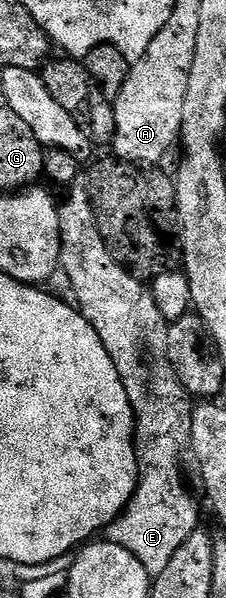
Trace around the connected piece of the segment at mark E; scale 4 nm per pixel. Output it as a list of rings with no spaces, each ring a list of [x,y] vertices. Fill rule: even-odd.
[[[77,182],[71,185],[69,192],[72,193],[68,201],[59,205],[60,268],[72,283],[75,307],[80,309],[90,326],[94,326],[98,338],[102,338],[102,346],[106,346],[126,386],[128,401],[136,416],[136,493],[123,512],[108,525],[106,540],[130,550],[130,554],[142,562],[149,577],[155,578],[166,570],[170,558],[178,554],[178,546],[182,546],[199,525],[196,523],[200,520],[200,512],[184,485],[184,472],[180,469],[184,452],[186,456],[192,443],[194,404],[167,359],[144,360],[144,344],[156,352],[165,351],[169,321],[162,318],[162,310],[158,310],[151,291],[140,285],[141,277],[112,257],[96,221],[90,188],[84,182]]]

